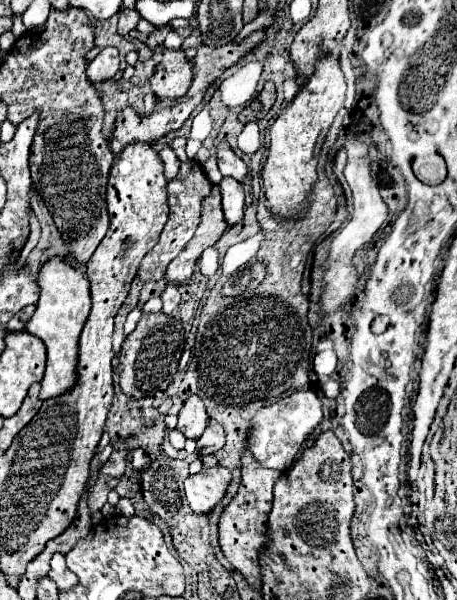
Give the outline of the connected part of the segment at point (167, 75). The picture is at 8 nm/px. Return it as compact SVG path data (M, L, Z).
M165 50L149 84L159 100L185 96L193 78L193 66L183 50Z

